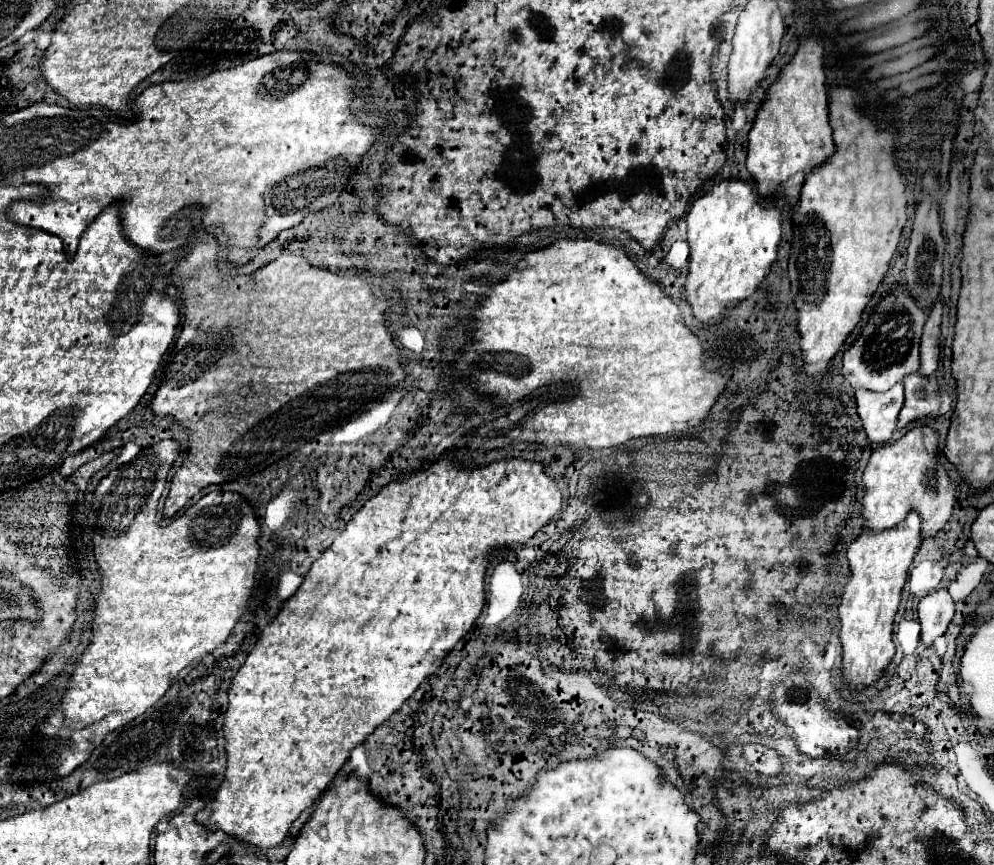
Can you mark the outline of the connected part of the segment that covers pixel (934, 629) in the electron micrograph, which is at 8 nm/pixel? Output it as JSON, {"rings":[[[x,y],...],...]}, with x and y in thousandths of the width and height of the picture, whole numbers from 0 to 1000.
{"rings":[[[944,681],[928,690],[924,699],[924,718],[928,723],[926,739],[932,746],[938,746],[942,736],[952,732],[952,725],[958,718],[958,713],[960,713],[960,695],[954,681]]]}

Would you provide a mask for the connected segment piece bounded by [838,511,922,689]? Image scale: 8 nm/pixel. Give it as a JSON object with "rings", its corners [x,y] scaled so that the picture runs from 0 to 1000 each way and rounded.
{"rings":[[[915,591],[913,598],[885,616],[867,612],[861,625],[853,632],[853,651],[857,667],[847,686],[845,709],[845,741],[847,741],[847,773],[857,797],[877,792],[899,760],[897,720],[903,706],[905,686],[913,667],[918,646],[928,628],[928,602],[924,591]]]}

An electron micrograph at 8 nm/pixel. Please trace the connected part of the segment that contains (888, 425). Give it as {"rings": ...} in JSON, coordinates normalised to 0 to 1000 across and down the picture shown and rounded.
{"rings":[[[907,443],[899,445],[891,454],[863,450],[861,466],[863,466],[863,480],[873,501],[873,508],[879,512],[895,510],[903,491],[903,477],[909,468]]]}

